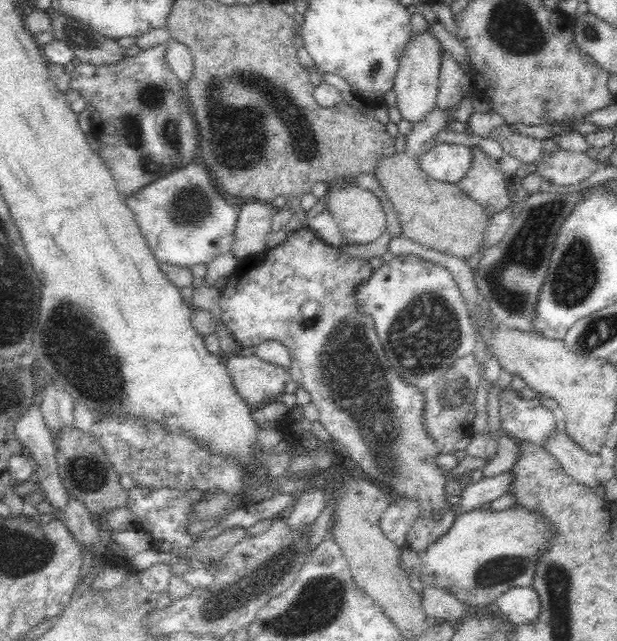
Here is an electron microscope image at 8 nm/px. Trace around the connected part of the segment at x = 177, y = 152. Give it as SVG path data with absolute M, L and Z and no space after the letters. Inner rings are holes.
M165 43L157 44L148 49L142 49L137 55L125 57L124 60L110 65L93 65L92 63L80 63L75 66L71 73L70 92L76 92L92 110L92 128L90 134L100 143L99 157L103 164L110 169L112 177L116 181L118 191L122 196L131 195L133 192L139 191L143 186L150 184L152 181L162 178L162 176L170 175L170 172L178 170L180 166L186 166L190 162L194 162L196 156L196 146L198 146L198 138L196 138L196 122L193 119L190 106L188 105L188 97L185 84L180 83L178 77L168 66L165 57Z

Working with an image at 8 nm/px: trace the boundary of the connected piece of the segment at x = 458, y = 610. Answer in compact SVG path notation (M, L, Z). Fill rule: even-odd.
M424 586L421 602L428 617L451 622L453 625L457 625L468 612L468 608L444 588Z

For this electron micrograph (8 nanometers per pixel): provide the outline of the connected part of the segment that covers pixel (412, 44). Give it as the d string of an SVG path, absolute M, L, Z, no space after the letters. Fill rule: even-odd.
M430 29L423 32L412 32L410 40L405 44L404 54L399 62L398 73L395 77L393 89L396 91L398 105L402 119L417 124L433 109L438 108L440 66L442 66L442 48L440 41L434 37Z

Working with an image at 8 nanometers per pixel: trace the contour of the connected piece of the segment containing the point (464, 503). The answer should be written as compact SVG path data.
M506 471L502 474L482 477L477 482L468 484L460 494L460 502L453 506L456 516L463 512L478 509L486 502L491 503L496 498L506 494L514 482L514 473Z

